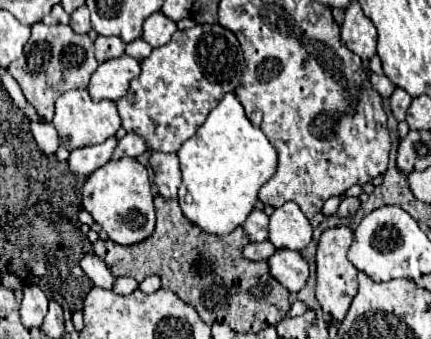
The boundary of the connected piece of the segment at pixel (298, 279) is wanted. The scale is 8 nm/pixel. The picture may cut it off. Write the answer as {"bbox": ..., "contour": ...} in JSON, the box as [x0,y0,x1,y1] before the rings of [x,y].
{"bbox":[267,249,309,295],"contour":[[[289,249],[275,251],[267,259],[267,263],[269,263],[269,273],[293,295],[305,285],[309,277],[309,265],[299,251],[289,251]]]}

